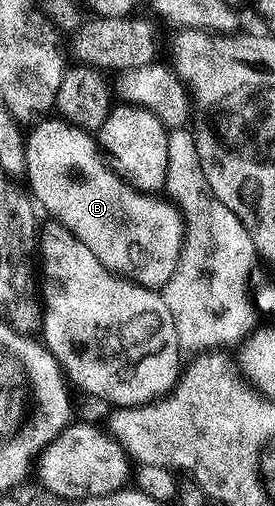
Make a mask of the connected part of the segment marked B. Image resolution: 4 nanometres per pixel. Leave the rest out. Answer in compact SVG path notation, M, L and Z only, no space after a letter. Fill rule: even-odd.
M43 119L25 134L26 139L26 176L25 184L30 184L29 192L39 206L50 212L49 216L68 227L106 269L135 281L146 289L161 290L172 279L176 263L182 250L182 216L169 200L142 193L133 189L110 168L98 142L85 129L69 125L61 119Z

